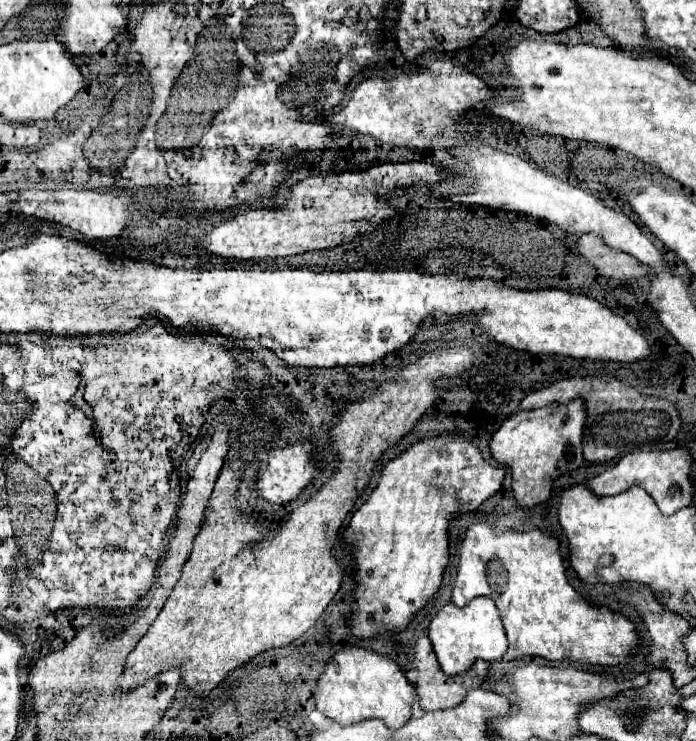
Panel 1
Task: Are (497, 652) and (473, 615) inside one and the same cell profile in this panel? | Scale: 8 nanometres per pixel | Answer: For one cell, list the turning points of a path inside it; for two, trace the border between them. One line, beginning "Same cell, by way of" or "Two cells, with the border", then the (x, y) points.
Same cell, by way of (481, 635)

